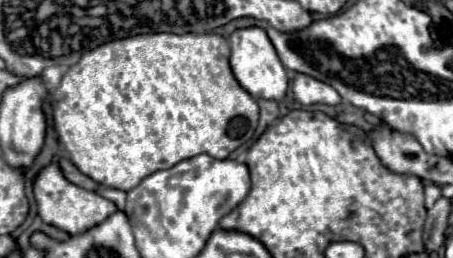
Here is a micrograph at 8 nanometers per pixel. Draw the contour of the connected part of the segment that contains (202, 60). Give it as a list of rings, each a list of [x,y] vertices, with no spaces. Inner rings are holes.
[[[146,33],[116,39],[84,53],[54,91],[54,123],[70,161],[96,183],[130,191],[154,171],[170,169],[200,153],[226,159],[254,135],[260,115],[256,99],[238,85],[228,59],[230,45],[218,33]]]

